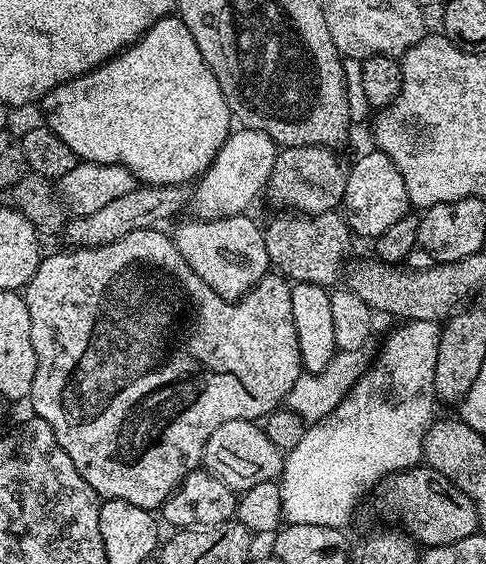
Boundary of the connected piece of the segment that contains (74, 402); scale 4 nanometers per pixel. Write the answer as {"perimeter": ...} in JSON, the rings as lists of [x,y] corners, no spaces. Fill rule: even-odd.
{"perimeter":[[[157,228],[135,230],[133,233],[125,235],[124,238],[119,238],[119,242],[107,242],[94,248],[74,248],[64,251],[53,252],[50,256],[48,253],[42,259],[41,264],[35,270],[35,274],[23,289],[23,295],[27,302],[27,310],[31,314],[31,346],[35,346],[35,358],[37,359],[35,382],[31,382],[31,394],[29,395],[28,403],[30,405],[33,404],[32,411],[35,415],[40,420],[45,420],[47,426],[51,426],[51,430],[55,434],[59,446],[63,446],[67,458],[71,458],[71,462],[75,462],[75,470],[79,470],[81,477],[94,488],[98,497],[104,498],[105,500],[131,502],[131,506],[139,506],[143,510],[153,512],[154,510],[160,509],[166,498],[172,494],[173,489],[177,488],[183,482],[183,478],[187,478],[187,474],[191,474],[195,469],[202,467],[205,459],[207,438],[211,438],[211,434],[215,434],[215,430],[219,430],[219,426],[223,426],[223,422],[231,422],[232,420],[252,420],[257,422],[267,417],[270,412],[276,409],[288,397],[291,386],[295,386],[297,379],[302,376],[303,369],[301,366],[299,338],[295,334],[295,318],[291,314],[290,281],[280,274],[267,274],[245,296],[241,296],[238,300],[224,300],[222,296],[215,294],[215,290],[211,290],[211,286],[207,286],[207,282],[203,282],[203,278],[199,278],[199,274],[195,274],[195,270],[191,270],[191,266],[187,266],[183,254],[179,254],[179,250],[175,246],[172,235],[165,233],[164,236],[161,230]]]}

